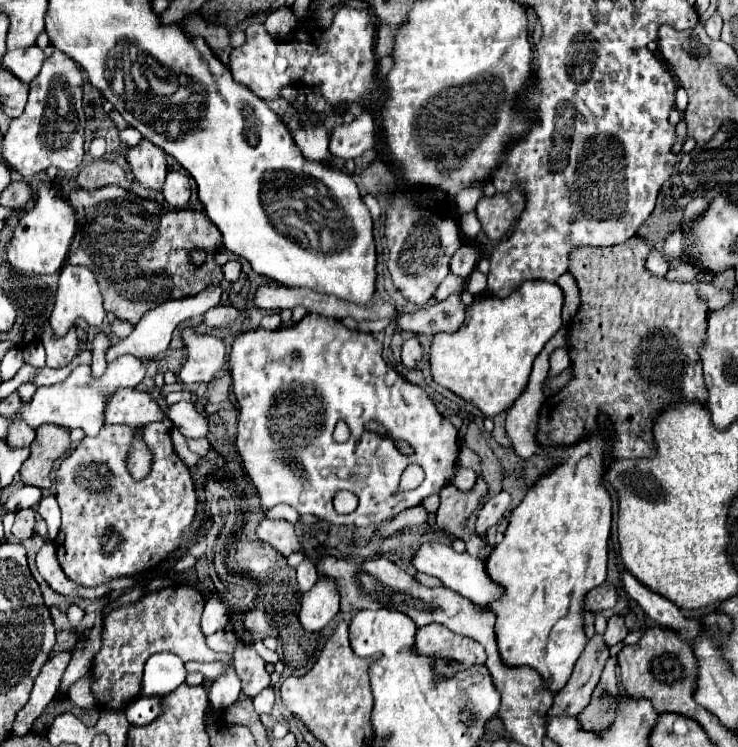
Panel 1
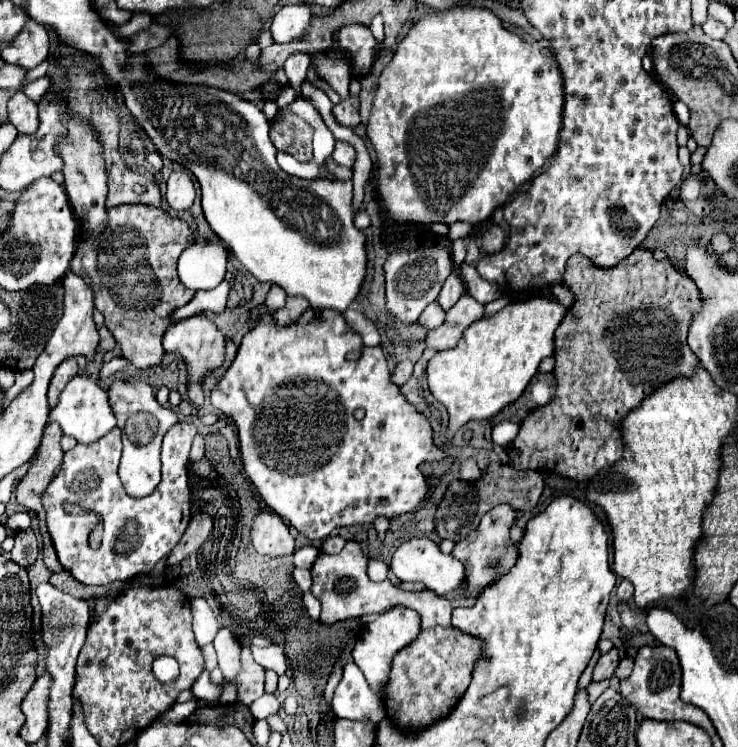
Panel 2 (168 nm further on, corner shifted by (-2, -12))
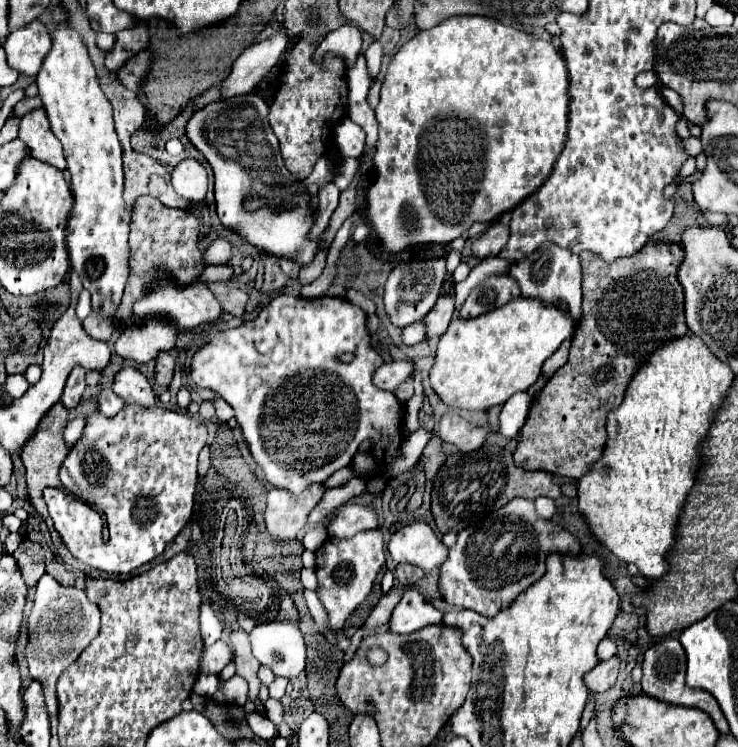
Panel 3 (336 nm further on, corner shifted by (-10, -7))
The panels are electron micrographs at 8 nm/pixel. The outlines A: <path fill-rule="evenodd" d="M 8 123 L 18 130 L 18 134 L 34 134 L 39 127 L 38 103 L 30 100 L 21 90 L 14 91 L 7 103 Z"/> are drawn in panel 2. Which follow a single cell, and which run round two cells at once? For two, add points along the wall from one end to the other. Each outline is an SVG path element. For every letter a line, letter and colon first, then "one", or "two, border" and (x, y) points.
A: one

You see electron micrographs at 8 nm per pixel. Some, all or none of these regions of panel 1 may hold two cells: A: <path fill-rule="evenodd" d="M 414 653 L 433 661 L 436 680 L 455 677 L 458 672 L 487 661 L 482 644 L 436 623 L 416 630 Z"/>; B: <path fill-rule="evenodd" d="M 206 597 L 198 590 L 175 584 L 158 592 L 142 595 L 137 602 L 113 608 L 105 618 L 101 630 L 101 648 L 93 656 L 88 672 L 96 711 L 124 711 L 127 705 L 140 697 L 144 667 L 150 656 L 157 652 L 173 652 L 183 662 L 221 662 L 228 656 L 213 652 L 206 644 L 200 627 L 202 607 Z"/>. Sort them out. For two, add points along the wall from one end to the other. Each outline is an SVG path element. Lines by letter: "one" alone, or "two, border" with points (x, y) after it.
A: one
B: one

